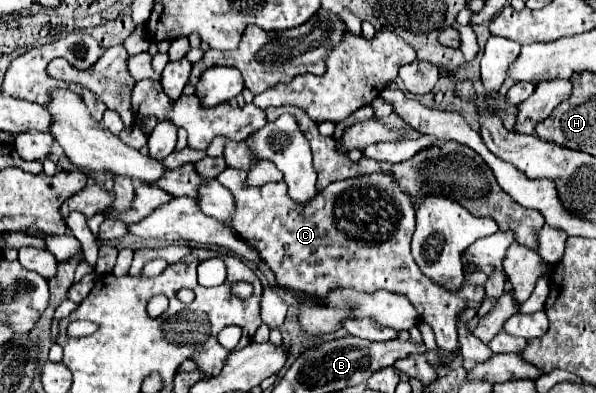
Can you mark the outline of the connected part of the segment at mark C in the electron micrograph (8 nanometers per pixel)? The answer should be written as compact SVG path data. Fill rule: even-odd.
M230 167L218 175L218 181L224 183L236 197L238 211L230 221L230 227L260 251L260 257L276 273L280 285L318 297L328 297L328 293L338 287L348 287L364 293L376 293L384 289L396 295L406 295L410 303L416 307L420 319L434 329L440 349L452 351L458 347L456 315L460 309L468 305L468 301L482 301L484 287L464 283L464 287L458 293L448 293L446 289L442 291L442 287L430 281L424 273L420 273L420 267L410 255L410 235L414 233L414 203L412 199L408 199L406 193L402 193L394 185L390 175L372 173L354 179L334 181L304 205L288 197L288 187L284 185L284 181L266 183L260 187L246 185L246 171ZM366 233L388 233L388 237L384 241L366 241Z

